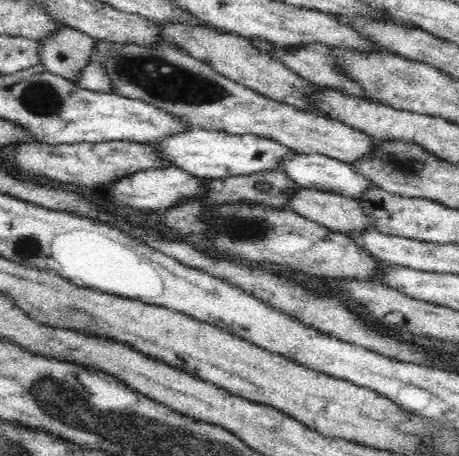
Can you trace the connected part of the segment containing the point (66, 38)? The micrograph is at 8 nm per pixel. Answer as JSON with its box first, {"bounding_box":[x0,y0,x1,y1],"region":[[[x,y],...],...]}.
{"bounding_box":[36,26,95,79],"region":[[[58,26],[49,34],[36,38],[37,51],[39,51],[39,64],[44,66],[44,71],[50,72],[66,79],[77,76],[79,69],[89,64],[91,49],[95,44],[93,37],[68,26]]]}

